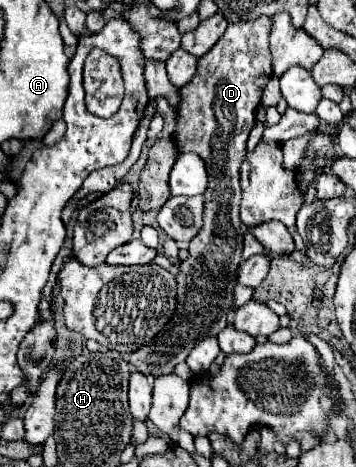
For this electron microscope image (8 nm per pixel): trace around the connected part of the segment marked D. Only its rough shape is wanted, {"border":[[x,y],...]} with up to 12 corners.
{"border":[[274,21],[230,23],[180,89],[174,139],[208,167],[176,313],[128,363],[154,381],[228,325],[240,165]]}

